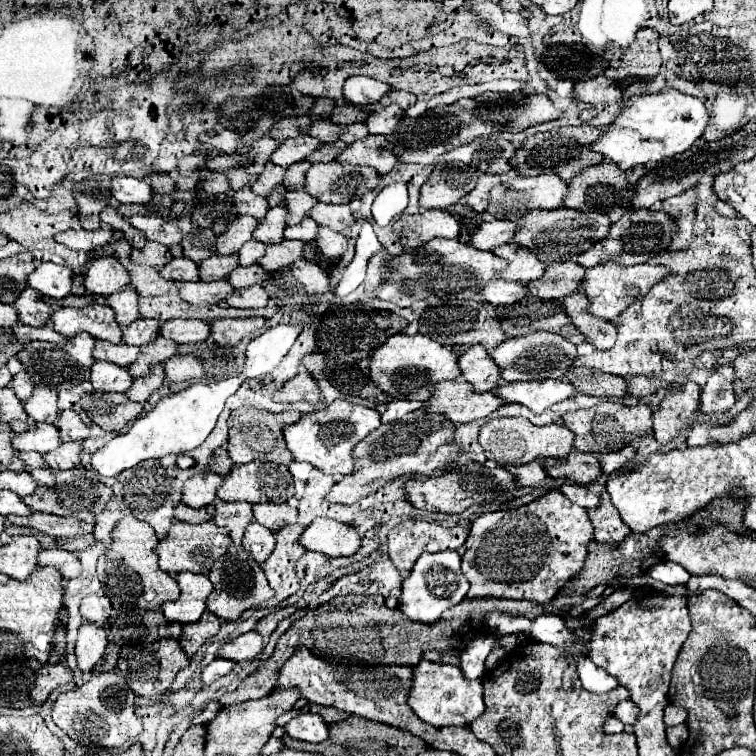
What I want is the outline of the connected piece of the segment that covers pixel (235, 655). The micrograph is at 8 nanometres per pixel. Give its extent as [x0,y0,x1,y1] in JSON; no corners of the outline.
[216,630,262,662]

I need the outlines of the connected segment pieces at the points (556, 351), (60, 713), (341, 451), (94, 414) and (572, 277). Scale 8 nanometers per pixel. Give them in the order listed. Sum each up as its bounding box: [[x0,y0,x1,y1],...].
[[488,332,576,382],[52,670,142,748],[284,400,380,474],[78,392,144,432],[526,262,586,300]]

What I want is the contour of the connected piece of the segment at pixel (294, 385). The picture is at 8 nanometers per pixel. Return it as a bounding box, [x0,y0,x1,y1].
[272,372,320,404]

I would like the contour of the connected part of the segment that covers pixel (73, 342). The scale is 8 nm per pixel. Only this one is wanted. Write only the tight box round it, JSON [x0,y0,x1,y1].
[16,332,94,390]

